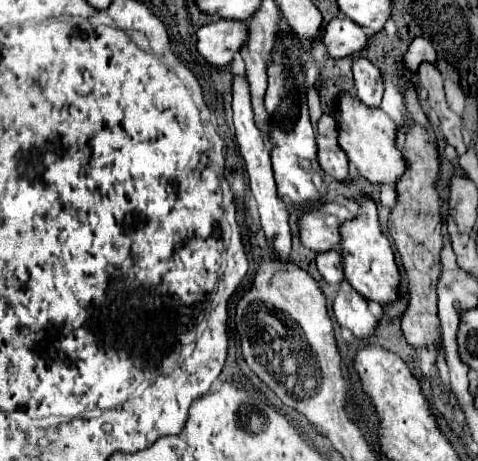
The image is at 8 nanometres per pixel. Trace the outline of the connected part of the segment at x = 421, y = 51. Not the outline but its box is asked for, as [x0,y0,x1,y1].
[405,37,435,71]

